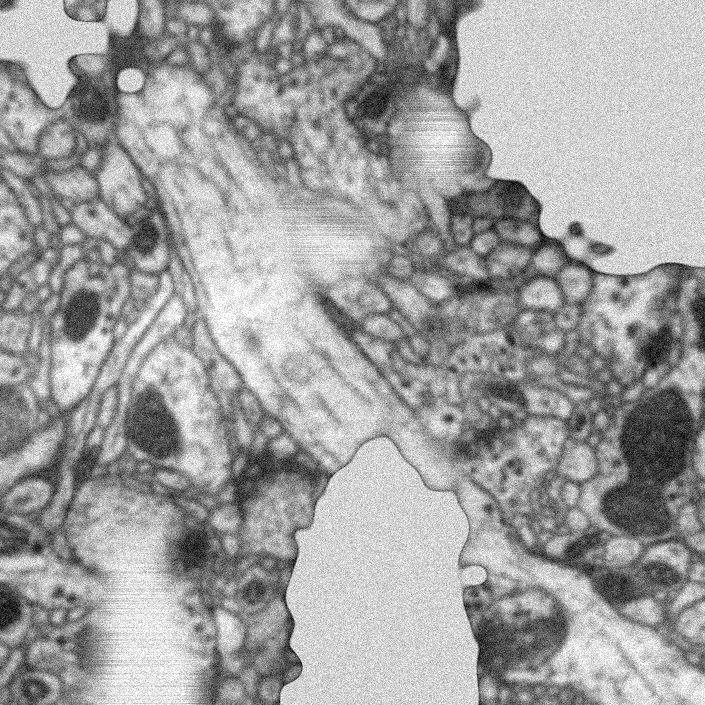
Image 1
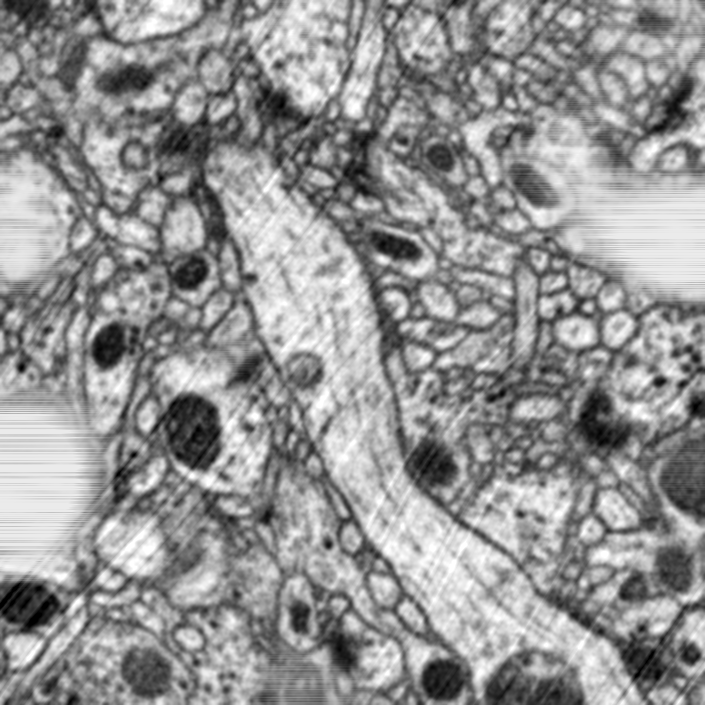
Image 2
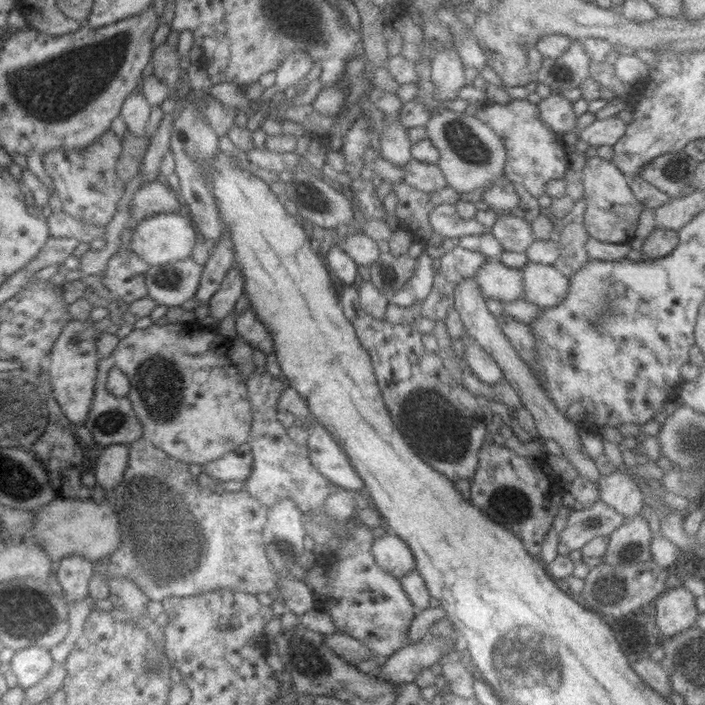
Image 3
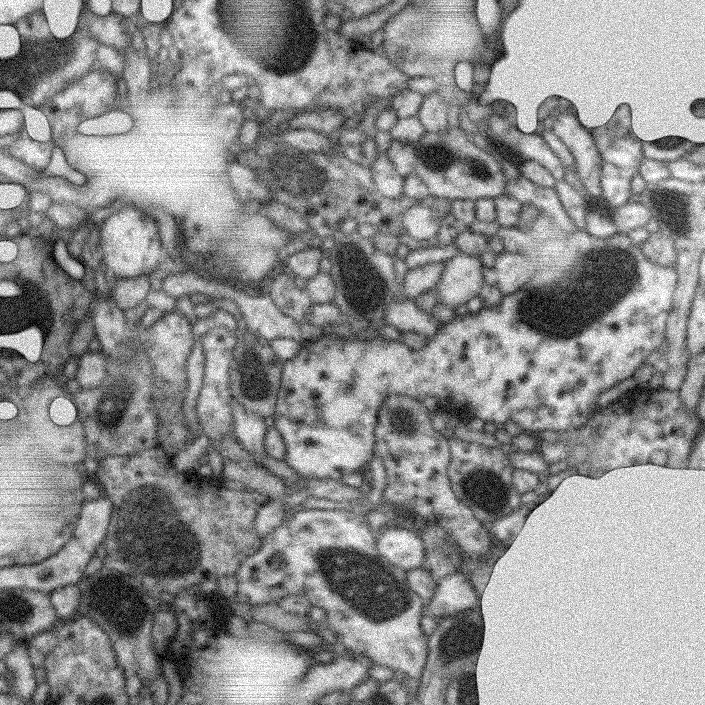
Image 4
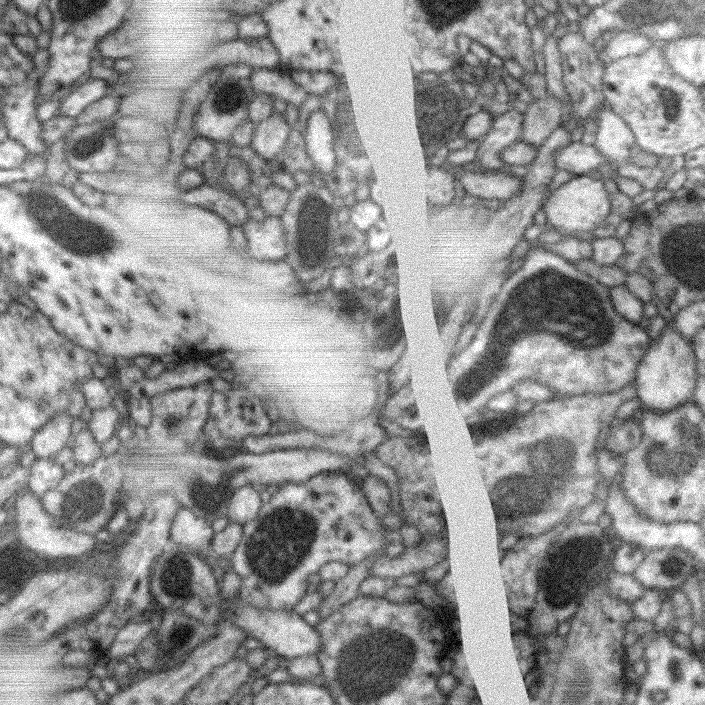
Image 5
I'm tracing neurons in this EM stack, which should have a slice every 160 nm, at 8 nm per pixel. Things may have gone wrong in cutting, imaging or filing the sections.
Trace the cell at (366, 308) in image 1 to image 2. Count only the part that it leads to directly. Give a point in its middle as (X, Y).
(446, 336)

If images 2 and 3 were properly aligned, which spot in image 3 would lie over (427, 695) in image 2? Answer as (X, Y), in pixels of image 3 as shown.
(429, 656)

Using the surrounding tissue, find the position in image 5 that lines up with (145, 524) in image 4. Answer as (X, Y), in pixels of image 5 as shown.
(556, 475)

